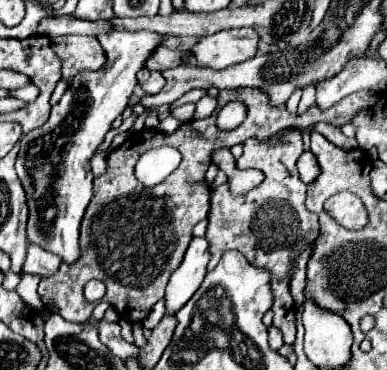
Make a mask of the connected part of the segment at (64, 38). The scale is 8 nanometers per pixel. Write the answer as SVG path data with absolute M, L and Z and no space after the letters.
M60 35L52 37L52 49L62 61L62 81L70 83L80 71L98 71L104 67L104 49L96 37Z

